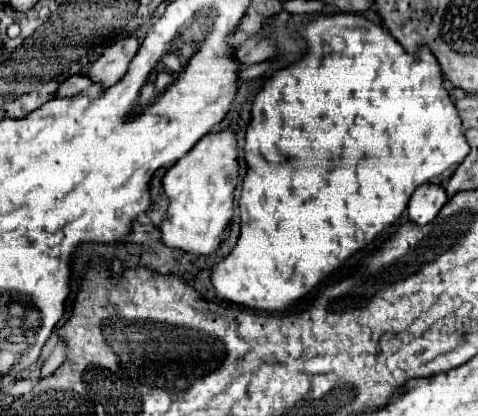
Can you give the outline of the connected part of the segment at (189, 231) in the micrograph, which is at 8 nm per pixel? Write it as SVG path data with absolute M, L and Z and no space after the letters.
M232 128L210 132L206 134L186 156L182 156L162 178L162 188L168 196L168 210L166 222L158 226L160 240L168 248L176 248L188 254L214 254L228 234L228 222L232 218L232 202L234 202L234 188L238 182L238 150L236 150L236 134Z

